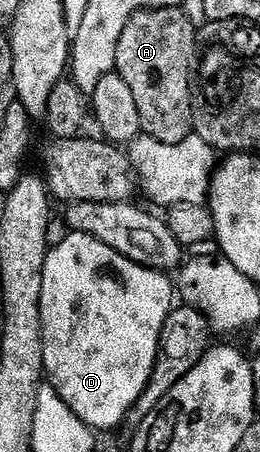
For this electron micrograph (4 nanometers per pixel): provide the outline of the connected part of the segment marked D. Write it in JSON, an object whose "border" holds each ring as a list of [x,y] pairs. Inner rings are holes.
{"border":[[[77,231],[66,235],[67,237],[62,243],[57,243],[54,247],[52,244],[48,248],[47,254],[41,264],[39,286],[35,292],[37,317],[41,332],[41,365],[44,378],[47,380],[48,386],[53,388],[54,393],[74,411],[75,417],[81,419],[94,432],[100,433],[100,431],[107,431],[115,426],[124,417],[129,406],[144,391],[145,382],[148,381],[153,371],[155,359],[159,357],[161,329],[164,327],[165,319],[174,306],[175,287],[168,274],[154,271],[152,267],[144,267],[127,257],[123,257],[118,251],[111,249],[103,241],[99,241],[95,237]]]}

